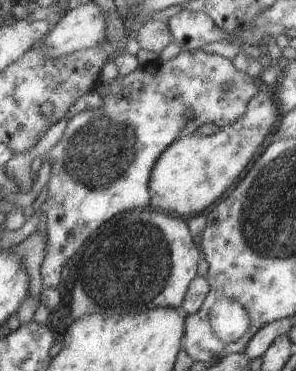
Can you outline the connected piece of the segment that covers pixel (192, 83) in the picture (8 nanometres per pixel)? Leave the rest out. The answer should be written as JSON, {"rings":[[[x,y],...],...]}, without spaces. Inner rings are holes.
{"rings":[[[195,49],[192,51],[181,50],[177,56],[166,62],[156,60],[145,65],[138,65],[136,69],[123,76],[123,78],[115,77],[107,84],[109,85],[110,92],[102,99],[103,105],[97,109],[86,110],[71,117],[63,131],[63,134],[61,135],[61,138],[47,152],[50,162],[50,175],[46,184],[48,192],[48,198],[45,201],[46,209],[44,210],[44,214],[46,216],[44,238],[46,241],[44,242],[44,257],[40,264],[40,277],[42,284],[48,287],[56,287],[57,284],[59,284],[59,272],[61,272],[61,268],[63,268],[65,260],[77,252],[77,248],[79,248],[79,246],[83,244],[83,240],[93,232],[93,228],[97,228],[101,222],[109,220],[109,218],[114,214],[125,212],[125,210],[140,210],[149,204],[150,196],[147,186],[149,173],[151,172],[154,162],[158,159],[159,154],[163,152],[163,149],[166,146],[169,146],[175,139],[191,135],[198,126],[201,126],[201,124],[214,124],[222,129],[224,126],[237,121],[238,118],[241,118],[244,115],[248,100],[251,100],[253,95],[257,92],[257,86],[255,86],[254,79],[249,77],[247,73],[235,69],[231,61],[225,59],[221,55],[216,55],[215,53],[207,54],[201,49]],[[227,83],[231,85],[228,92],[223,90],[224,84]],[[187,109],[193,111],[193,116],[190,120],[183,119],[183,112]]]}

